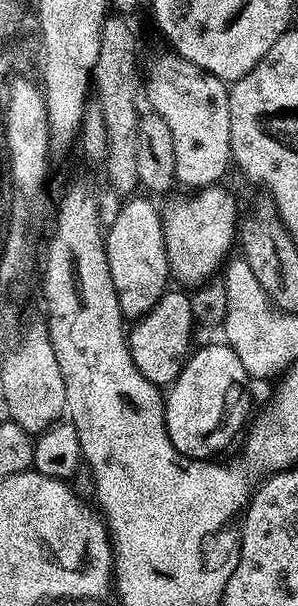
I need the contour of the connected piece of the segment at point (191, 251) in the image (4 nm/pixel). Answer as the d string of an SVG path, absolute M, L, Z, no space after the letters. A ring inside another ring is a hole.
M220 184L205 186L203 190L191 193L188 196L190 198L176 198L168 207L163 207L164 244L168 253L168 265L175 281L177 278L180 282L205 283L225 265L230 254L228 249L232 242L234 246L238 236L238 213L236 214L236 202L232 199L231 192L223 190L222 187Z

